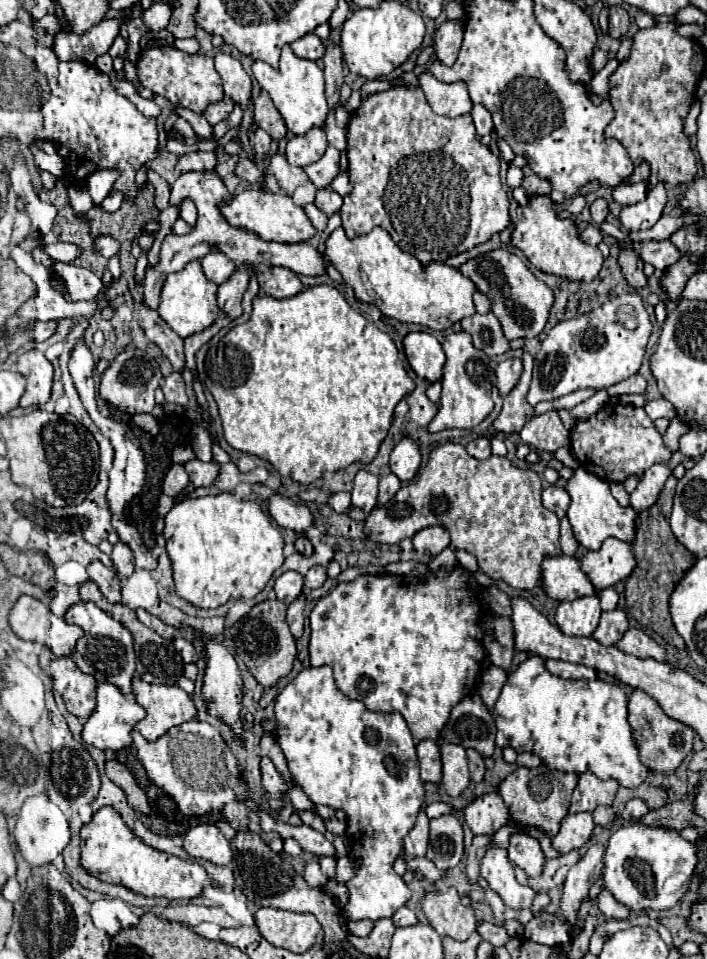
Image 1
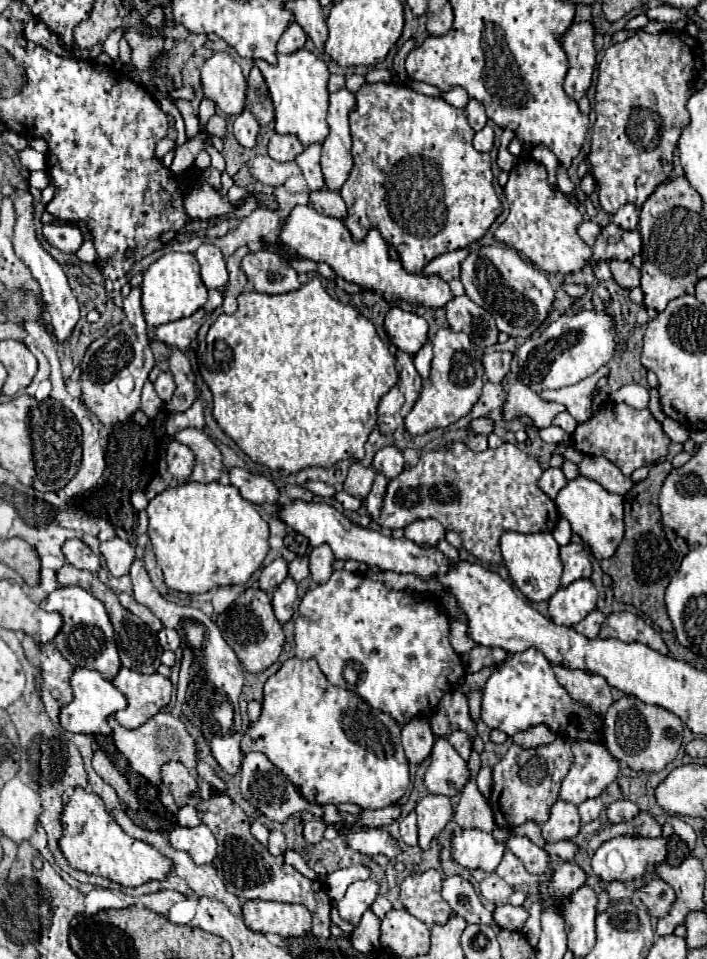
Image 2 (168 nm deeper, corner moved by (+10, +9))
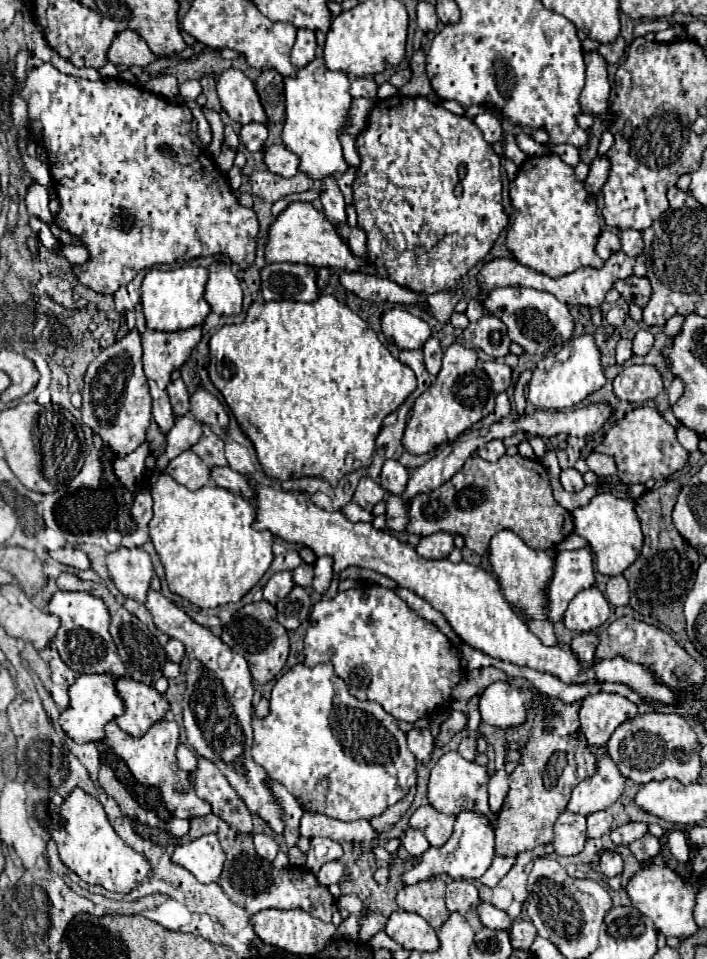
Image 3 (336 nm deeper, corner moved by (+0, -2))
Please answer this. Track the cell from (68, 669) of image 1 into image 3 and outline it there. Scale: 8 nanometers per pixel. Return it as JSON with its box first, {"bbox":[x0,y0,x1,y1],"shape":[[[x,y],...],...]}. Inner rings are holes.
{"bbox":[40,646,76,710],"shape":[[[48,646],[44,652],[40,652],[40,658],[50,666],[50,678],[46,680],[46,690],[52,694],[60,710],[68,708],[68,688],[76,680],[76,674],[60,660],[54,646]]]}

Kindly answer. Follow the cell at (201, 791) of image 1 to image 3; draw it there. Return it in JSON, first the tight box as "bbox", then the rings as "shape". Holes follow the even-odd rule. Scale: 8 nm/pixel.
{"bbox":[104,720,212,820],"shape":[[[160,720],[156,722],[142,738],[132,738],[130,734],[122,732],[114,722],[108,722],[108,726],[104,726],[104,744],[110,746],[130,768],[132,776],[140,782],[140,784],[148,784],[154,786],[162,792],[162,798],[170,810],[172,816],[176,818],[184,818],[190,820],[194,816],[206,816],[212,812],[212,808],[208,806],[206,800],[200,800],[192,788],[192,784],[188,782],[188,774],[182,772],[178,768],[178,760],[176,760],[176,746],[178,746],[178,724],[176,722],[166,722]]]}

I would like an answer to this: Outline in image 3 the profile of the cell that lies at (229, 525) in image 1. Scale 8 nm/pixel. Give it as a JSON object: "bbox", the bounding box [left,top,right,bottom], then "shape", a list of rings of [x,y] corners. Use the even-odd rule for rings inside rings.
{"bbox":[150,474,272,608],"shape":[[[160,474],[156,486],[152,488],[154,498],[154,518],[150,520],[150,540],[158,552],[160,562],[166,570],[166,580],[170,592],[190,600],[198,608],[218,608],[228,602],[238,602],[270,568],[272,554],[272,532],[258,532],[252,528],[254,522],[254,504],[240,494],[224,490],[220,486],[202,486],[192,492],[186,486],[178,484],[172,476]]]}

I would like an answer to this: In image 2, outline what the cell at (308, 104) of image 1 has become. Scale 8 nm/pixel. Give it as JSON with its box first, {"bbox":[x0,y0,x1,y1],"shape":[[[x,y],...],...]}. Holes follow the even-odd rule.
{"bbox":[254,49,330,147],"shape":[[[298,49],[290,55],[278,53],[278,63],[268,65],[262,59],[256,59],[254,65],[262,71],[262,77],[266,79],[266,85],[270,89],[274,111],[276,111],[276,133],[292,133],[298,135],[304,147],[312,143],[322,143],[328,135],[328,89],[326,81],[330,77],[328,67],[322,57],[316,53],[310,53],[306,49]]]}

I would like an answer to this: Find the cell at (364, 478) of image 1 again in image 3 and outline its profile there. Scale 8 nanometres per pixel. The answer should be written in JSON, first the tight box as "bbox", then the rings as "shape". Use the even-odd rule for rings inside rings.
{"bbox":[354,478,386,512],"shape":[[[362,478],[358,488],[356,488],[356,492],[354,492],[354,502],[358,506],[362,506],[364,510],[372,512],[372,508],[380,500],[384,500],[384,496],[386,496],[386,490],[378,482],[374,482],[372,478]]]}

